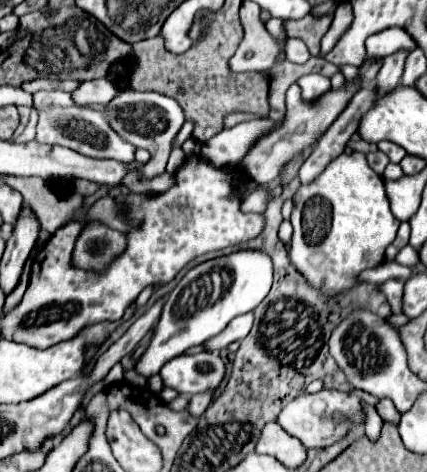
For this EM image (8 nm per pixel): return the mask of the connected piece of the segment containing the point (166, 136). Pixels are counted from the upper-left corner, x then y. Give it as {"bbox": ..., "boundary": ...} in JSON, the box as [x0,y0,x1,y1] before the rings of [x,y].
{"bbox":[103,89,185,177],"boundary":[[[123,89],[123,91],[119,91],[119,95],[115,95],[115,99],[111,99],[111,103],[107,103],[103,107],[105,107],[103,117],[107,119],[111,129],[121,139],[125,139],[127,143],[133,143],[133,147],[143,147],[151,153],[151,163],[141,169],[141,175],[145,175],[145,177],[161,175],[167,165],[173,139],[185,121],[183,109],[179,107],[179,103],[167,95],[161,95],[161,93]]]}

